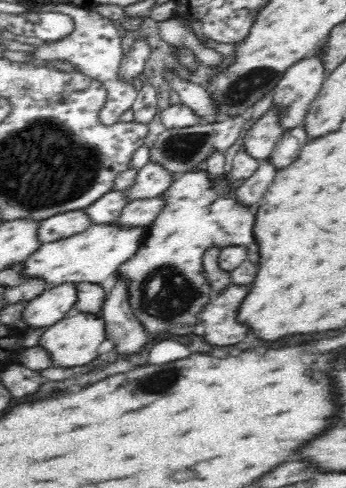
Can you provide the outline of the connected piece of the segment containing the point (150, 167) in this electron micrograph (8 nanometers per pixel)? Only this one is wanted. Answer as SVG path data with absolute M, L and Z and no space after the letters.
M149 160L139 171L136 183L129 188L130 198L151 198L157 196L173 184L179 174L169 170L158 160Z

